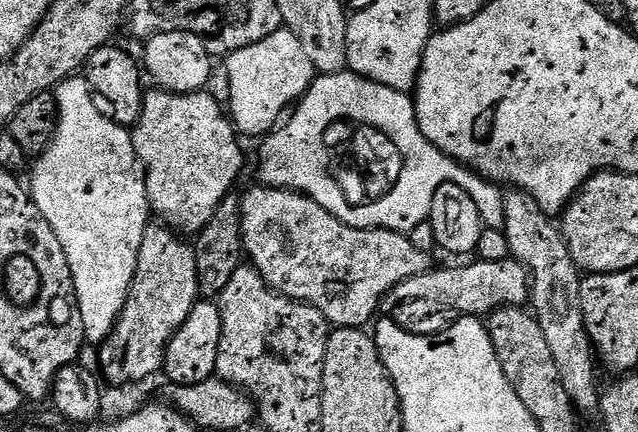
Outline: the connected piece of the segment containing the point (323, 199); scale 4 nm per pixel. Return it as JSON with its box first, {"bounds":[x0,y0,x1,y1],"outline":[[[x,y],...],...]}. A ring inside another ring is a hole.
{"bounds":[260,73,505,235],"outline":[[[326,73],[314,80],[308,93],[297,102],[292,113],[284,124],[274,128],[260,142],[261,177],[266,186],[292,189],[304,193],[306,197],[314,197],[324,209],[331,211],[331,215],[356,229],[390,229],[408,235],[416,225],[429,219],[435,191],[439,191],[439,187],[450,181],[461,185],[463,191],[467,191],[467,195],[475,199],[484,228],[505,228],[505,193],[502,186],[490,183],[480,173],[451,159],[427,140],[417,122],[417,107],[410,94],[383,87],[383,83],[375,83],[357,73]],[[361,141],[365,145],[381,145],[386,141],[393,148],[389,153],[390,163],[402,165],[402,169],[381,169],[377,178],[372,181],[372,171],[364,169],[365,157],[360,153]]]}

